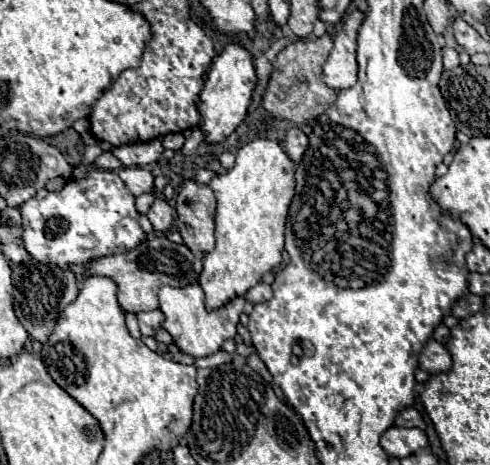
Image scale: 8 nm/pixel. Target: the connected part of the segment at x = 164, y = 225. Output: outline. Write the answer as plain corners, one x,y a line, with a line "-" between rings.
156,199
146,215
148,215
150,223
154,225
154,231
158,231
158,233
166,233
172,225
172,219
174,219
172,207
164,199

